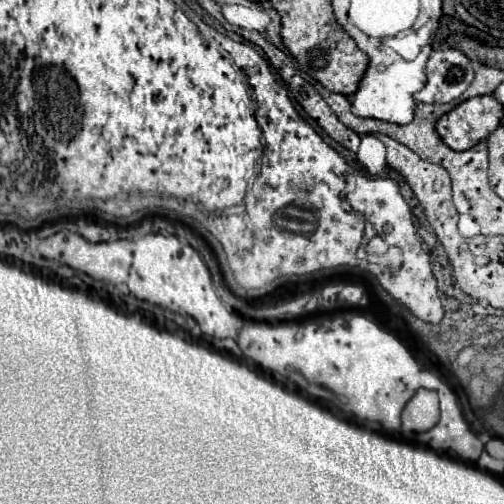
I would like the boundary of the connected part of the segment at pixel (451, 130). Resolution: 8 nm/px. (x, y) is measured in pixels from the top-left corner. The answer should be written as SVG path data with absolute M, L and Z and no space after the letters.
M481 95L459 103L437 121L437 133L453 151L465 151L487 139L503 119L503 105L493 95Z

